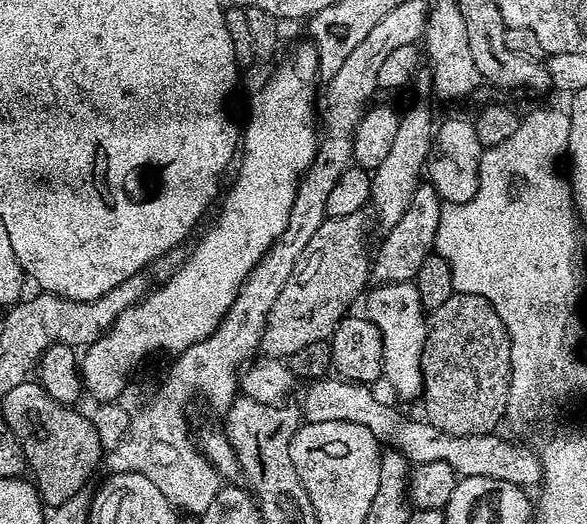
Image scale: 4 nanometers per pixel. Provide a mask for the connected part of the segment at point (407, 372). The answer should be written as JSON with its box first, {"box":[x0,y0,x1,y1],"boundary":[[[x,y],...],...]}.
{"box":[365,281,427,399],"boundary":[[[414,281],[391,282],[375,289],[366,295],[365,314],[383,333],[383,378],[401,397],[418,399],[424,390],[423,349],[427,343],[427,314],[421,296]]]}

